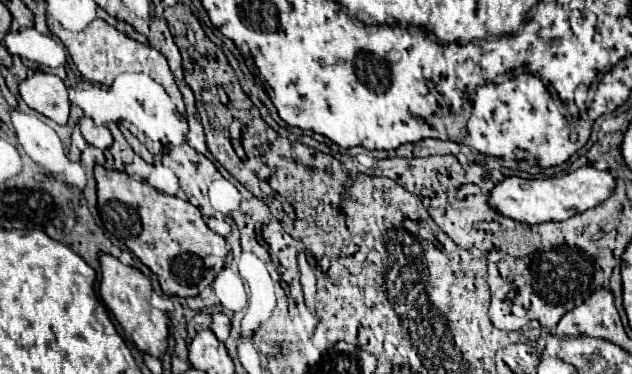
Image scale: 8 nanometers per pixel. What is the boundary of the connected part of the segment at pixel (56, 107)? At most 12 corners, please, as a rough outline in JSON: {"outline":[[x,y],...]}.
{"outline":[[36,70],[20,96],[36,112],[66,124],[70,100],[62,78]]}

